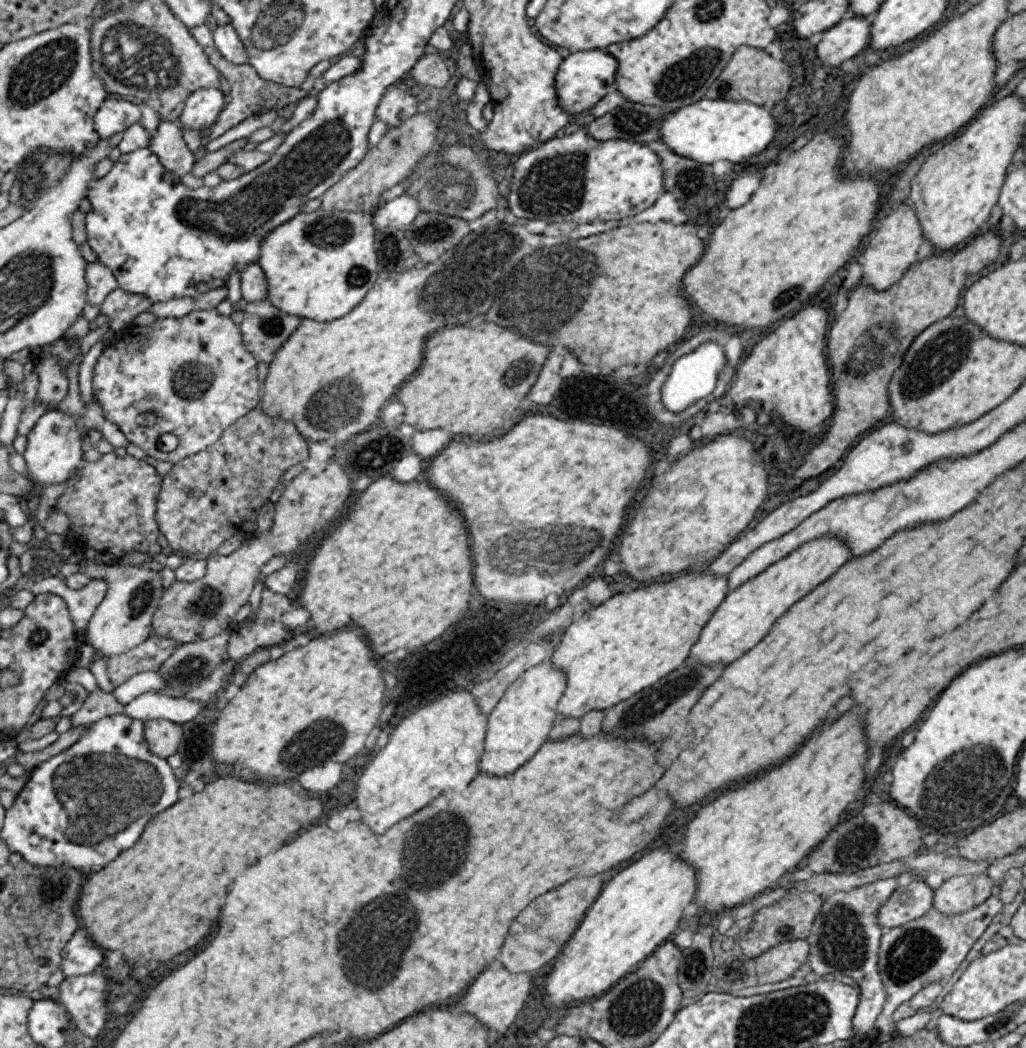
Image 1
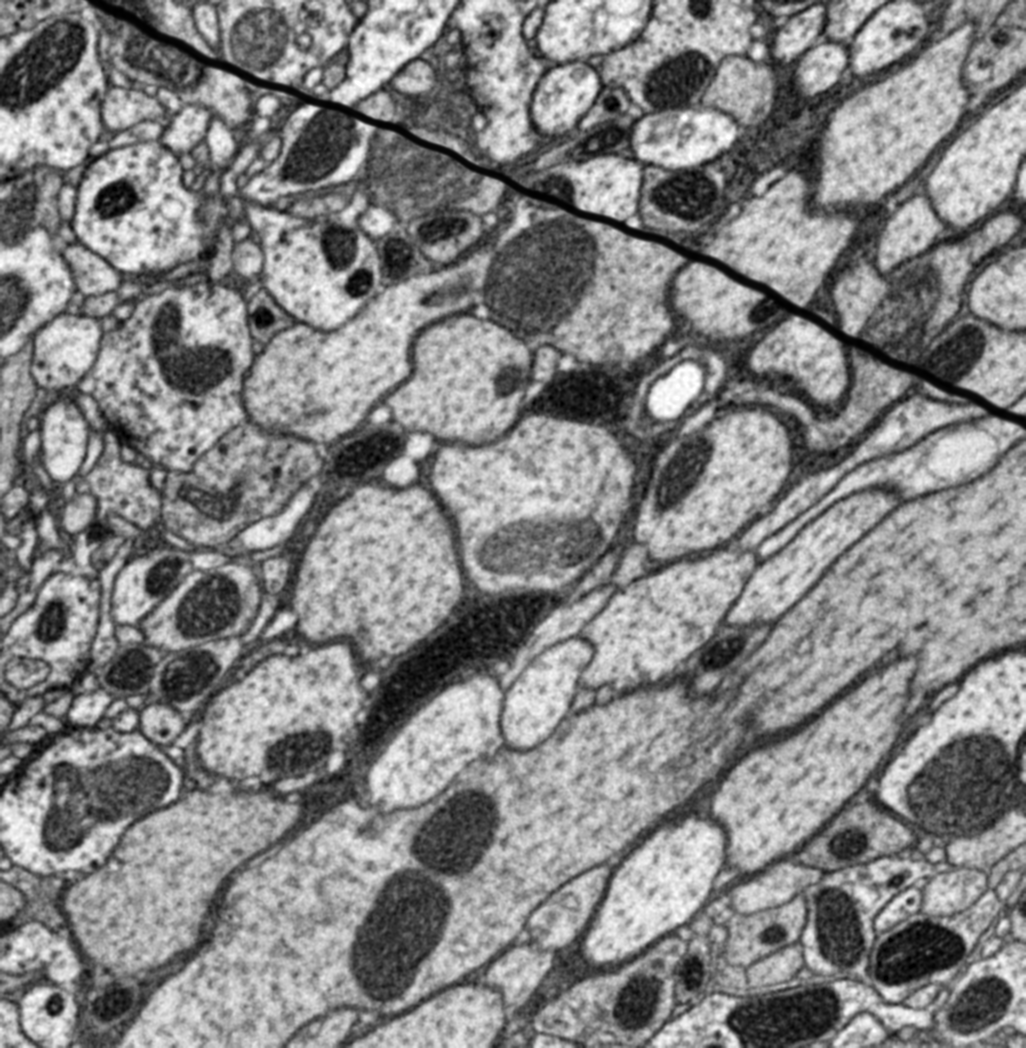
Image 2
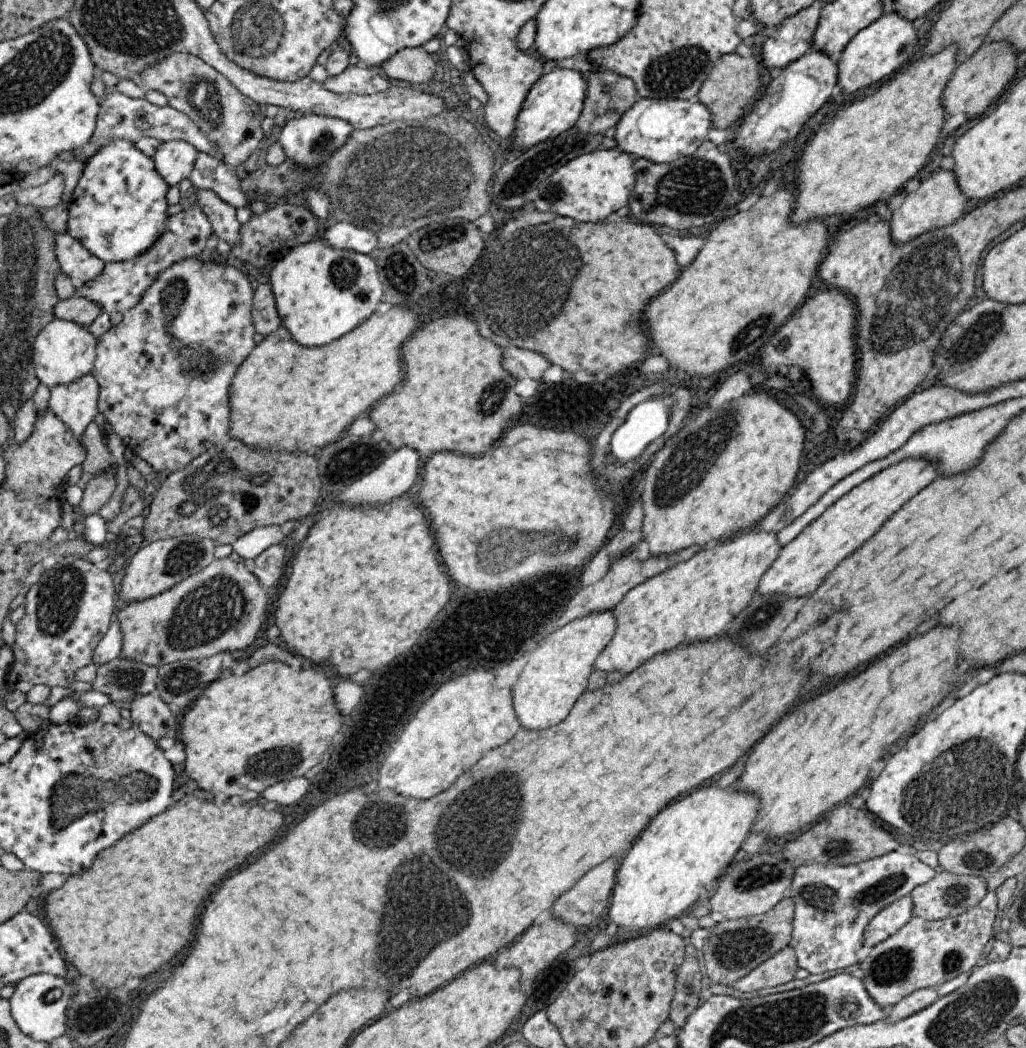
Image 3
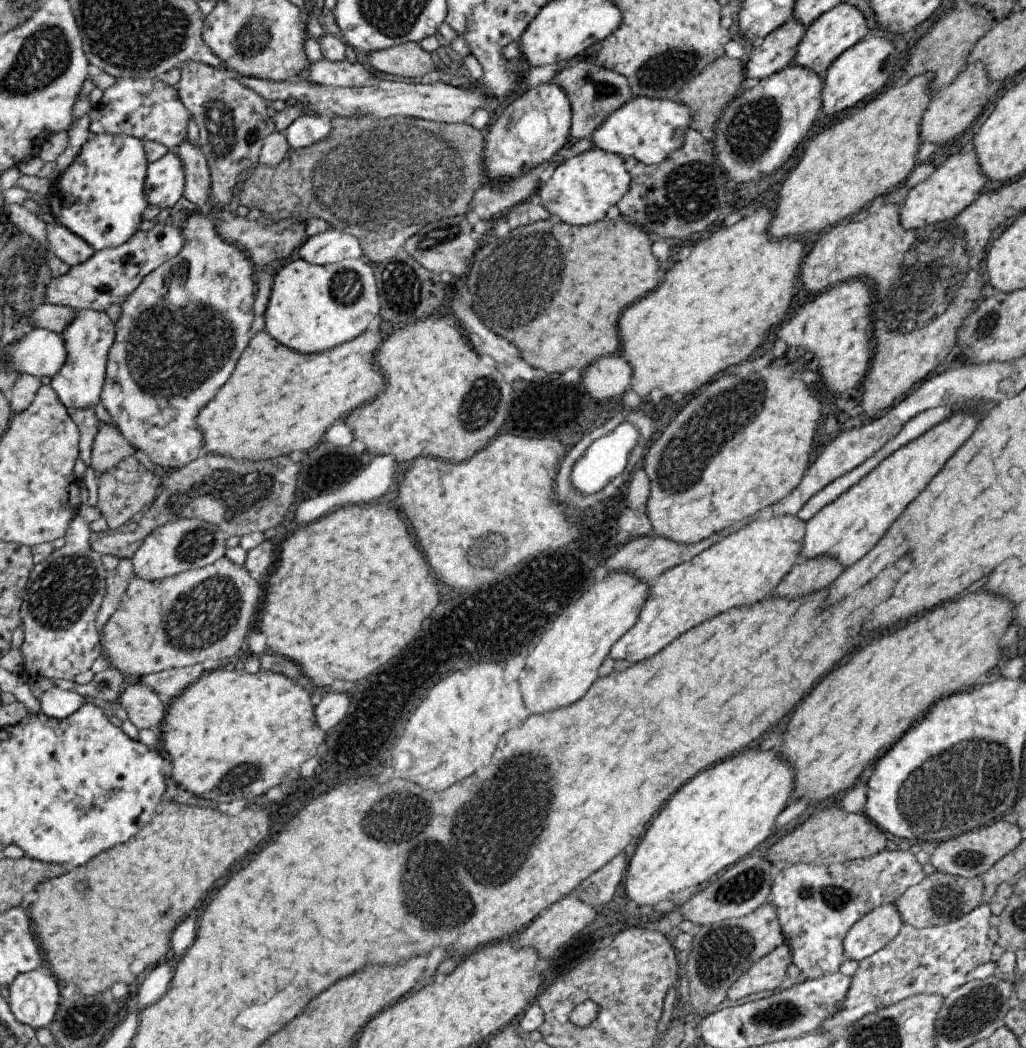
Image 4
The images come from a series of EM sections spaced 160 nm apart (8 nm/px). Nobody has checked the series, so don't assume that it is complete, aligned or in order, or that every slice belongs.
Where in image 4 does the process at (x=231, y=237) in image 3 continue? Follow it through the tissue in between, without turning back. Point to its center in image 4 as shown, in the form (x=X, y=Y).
(x=196, y=180)

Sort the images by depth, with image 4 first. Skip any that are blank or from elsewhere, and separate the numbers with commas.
4, 3, 2, 1

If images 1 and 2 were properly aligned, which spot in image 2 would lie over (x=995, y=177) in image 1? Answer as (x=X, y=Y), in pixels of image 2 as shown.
(x=992, y=183)

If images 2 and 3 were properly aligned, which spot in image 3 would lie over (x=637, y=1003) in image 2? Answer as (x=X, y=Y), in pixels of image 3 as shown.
(x=636, y=1004)

